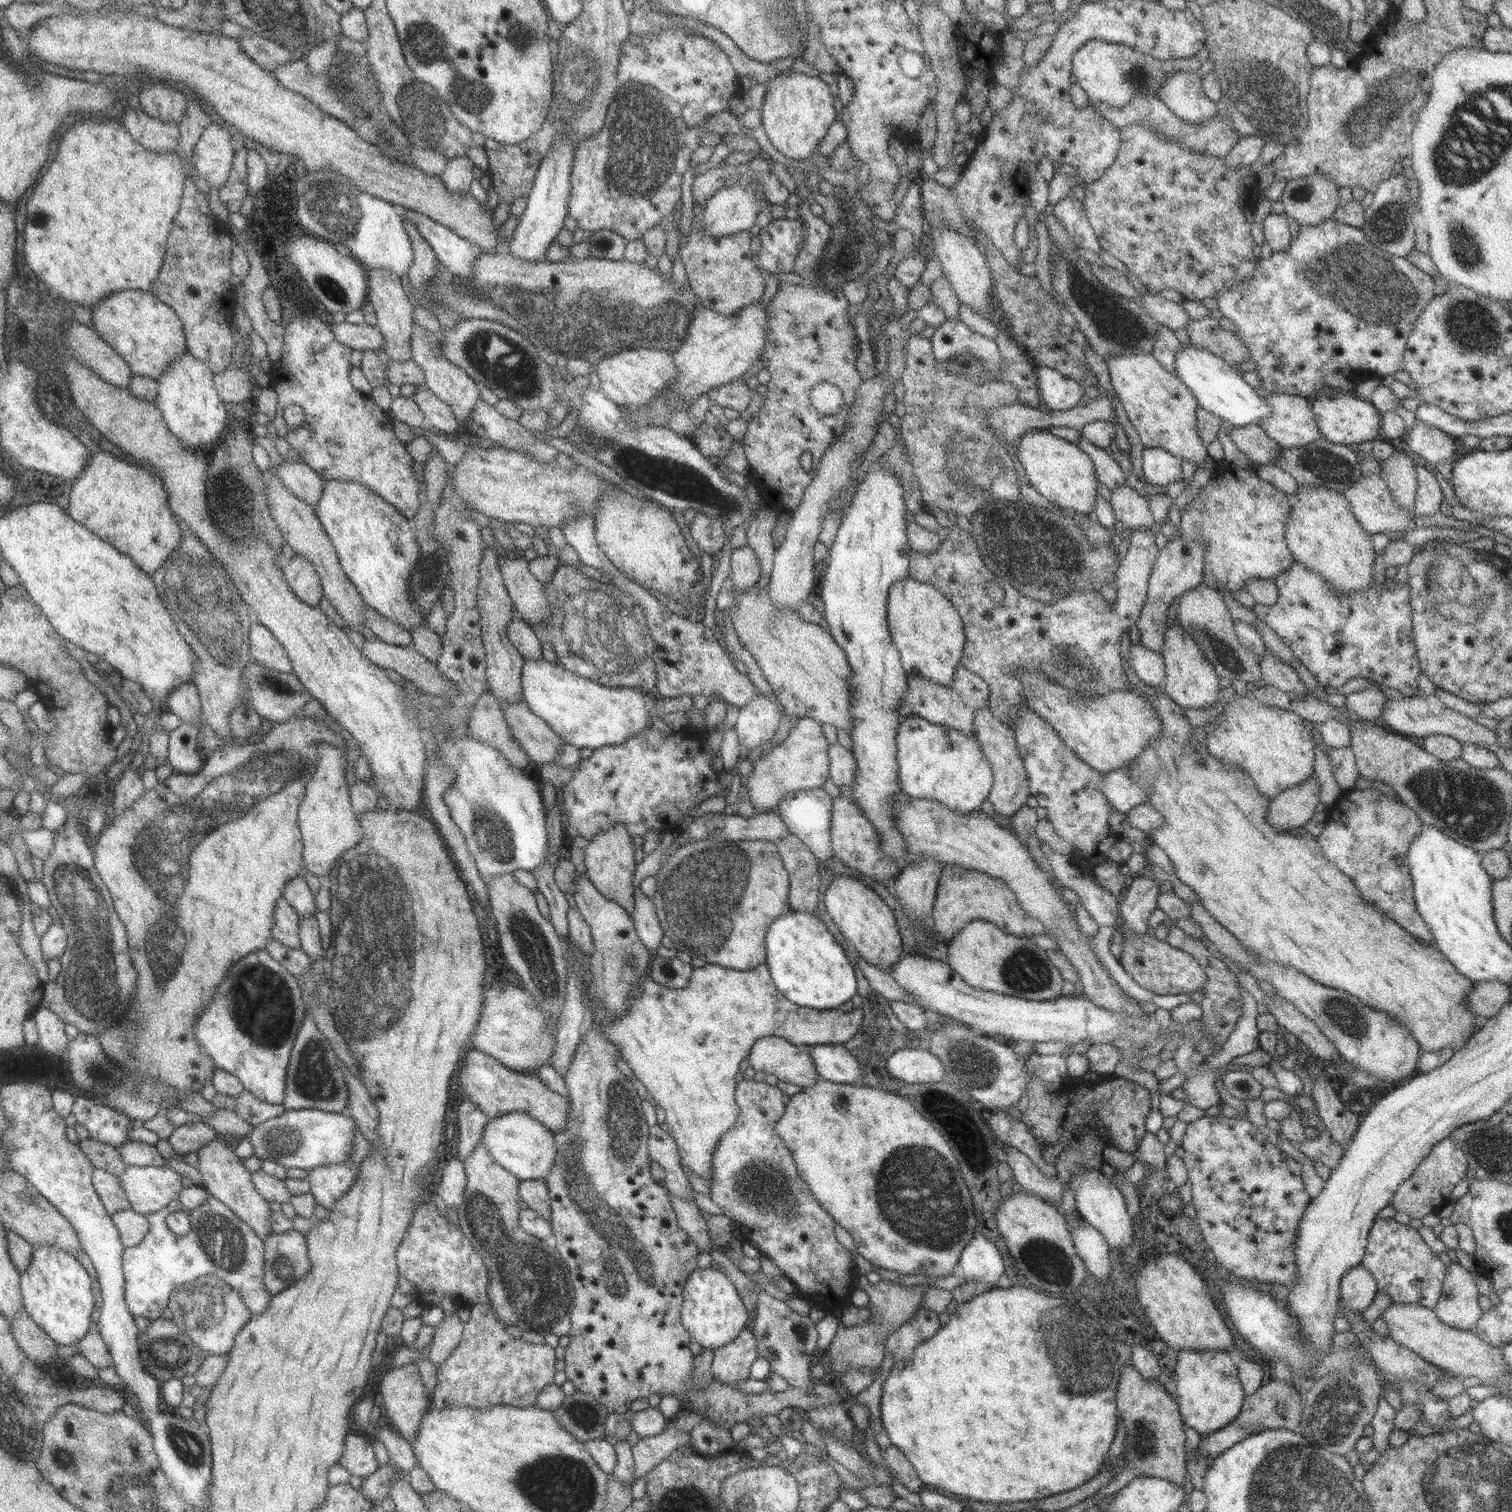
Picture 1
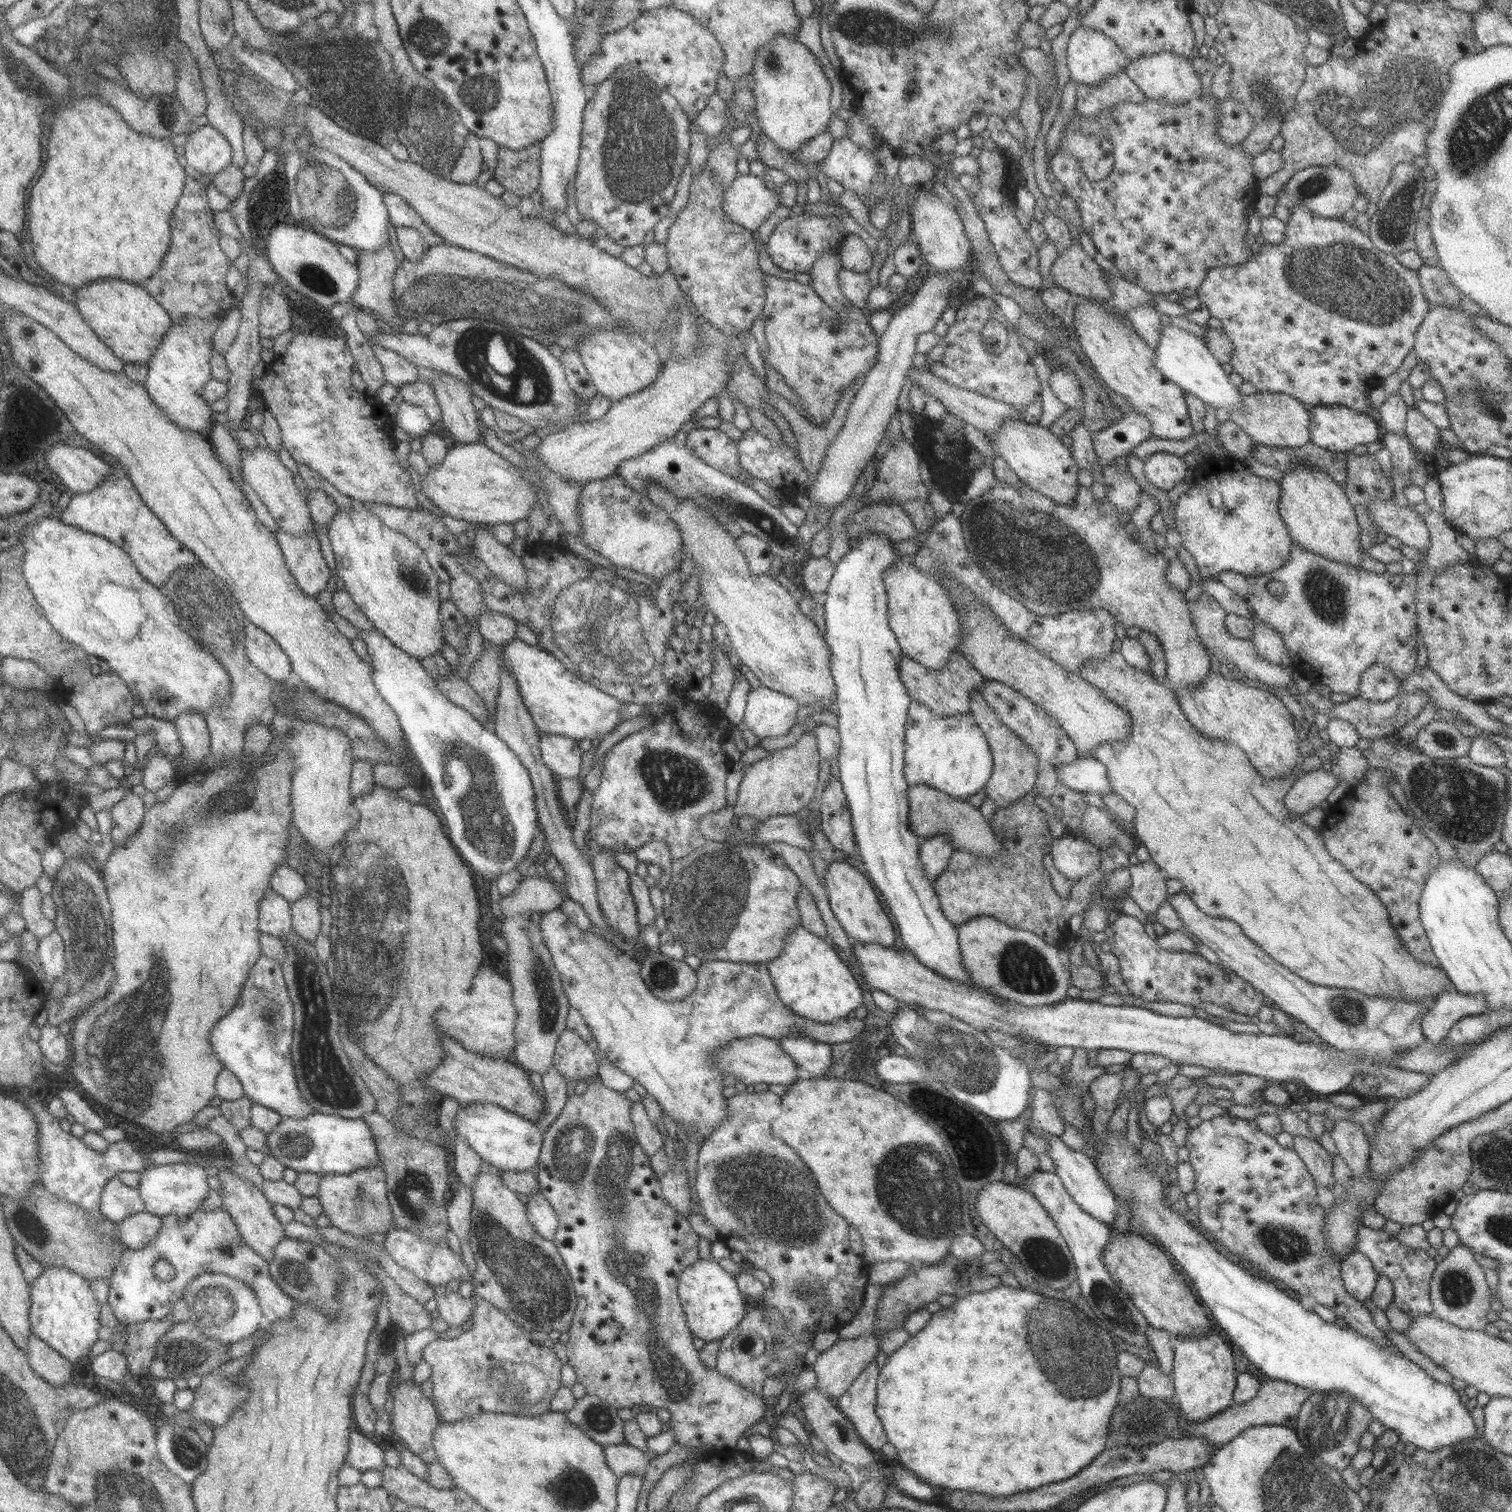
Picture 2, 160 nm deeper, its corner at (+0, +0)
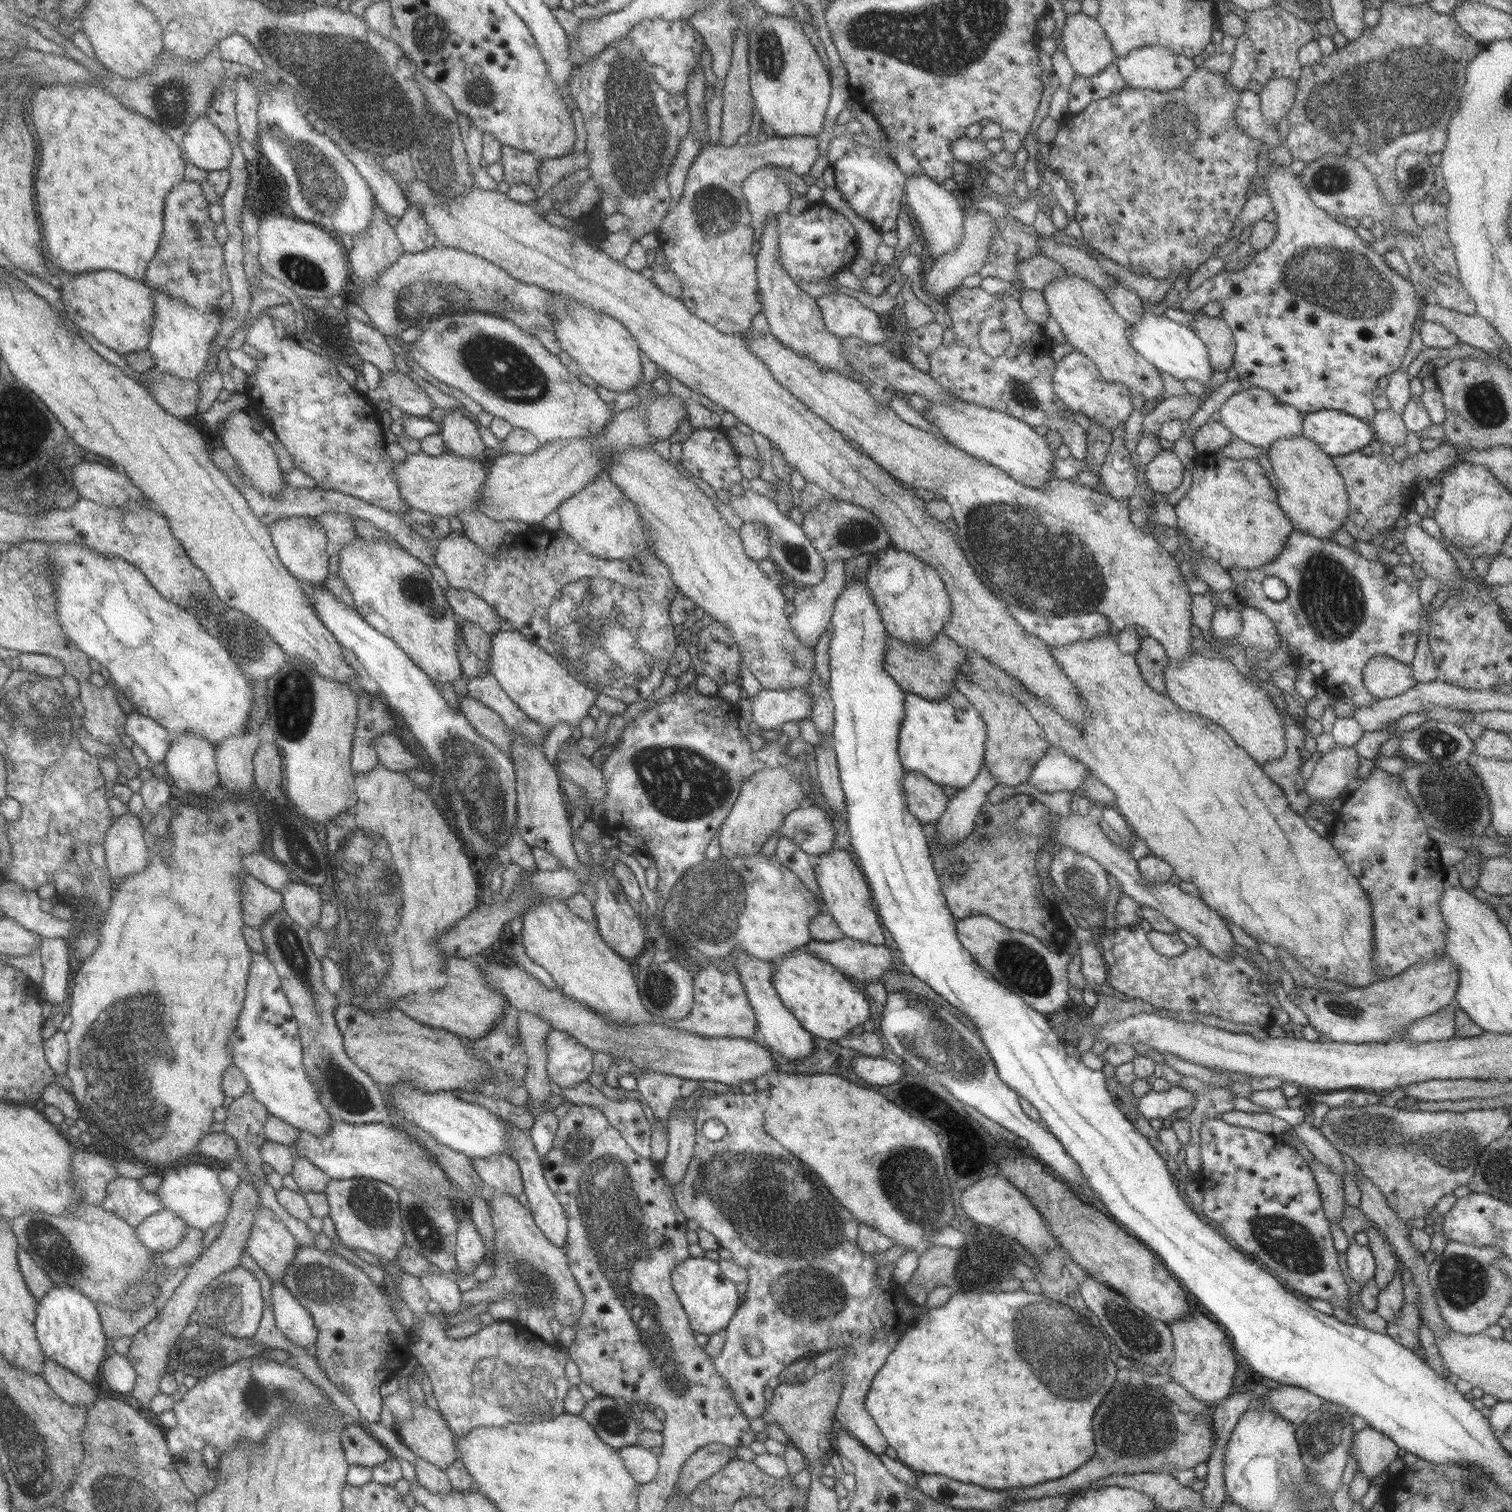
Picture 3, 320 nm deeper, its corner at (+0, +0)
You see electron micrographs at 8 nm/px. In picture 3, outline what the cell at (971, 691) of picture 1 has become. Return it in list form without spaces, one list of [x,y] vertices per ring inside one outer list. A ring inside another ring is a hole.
[[[943,630],[929,645],[919,647],[888,635],[883,667],[906,693],[914,693],[928,700],[942,700],[952,689],[956,689],[955,676],[965,665],[966,654],[965,648],[952,640]]]

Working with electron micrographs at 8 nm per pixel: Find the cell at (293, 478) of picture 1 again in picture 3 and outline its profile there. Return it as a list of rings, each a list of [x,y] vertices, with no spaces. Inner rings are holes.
[[[326,510],[318,516],[318,520],[326,530],[329,543],[334,544],[338,550],[346,548],[359,537],[349,514]]]

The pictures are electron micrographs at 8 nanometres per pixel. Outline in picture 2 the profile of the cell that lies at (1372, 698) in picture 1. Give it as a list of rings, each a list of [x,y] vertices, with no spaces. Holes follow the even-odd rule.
[[[1373,664],[1361,674],[1359,696],[1371,701],[1390,700],[1401,692],[1401,681],[1384,665]]]

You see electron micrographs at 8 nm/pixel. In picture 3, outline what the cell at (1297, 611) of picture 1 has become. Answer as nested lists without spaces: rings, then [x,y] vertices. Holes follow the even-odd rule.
[[[1300,529],[1290,533],[1282,552],[1269,563],[1256,568],[1232,567],[1228,571],[1233,582],[1231,590],[1236,593],[1240,602],[1244,606],[1257,608],[1270,617],[1290,644],[1293,664],[1306,666],[1311,670],[1316,676],[1315,684],[1334,697],[1346,698],[1355,706],[1370,706],[1376,698],[1362,682],[1363,668],[1368,659],[1374,655],[1386,655],[1406,664],[1411,664],[1414,660],[1422,614],[1420,579],[1413,586],[1401,579],[1398,580],[1398,588],[1390,588],[1390,570],[1380,560],[1366,559],[1358,550],[1333,540],[1322,540]],[[1267,576],[1277,576],[1288,585],[1289,593],[1284,600],[1274,602],[1264,597],[1263,580]]]

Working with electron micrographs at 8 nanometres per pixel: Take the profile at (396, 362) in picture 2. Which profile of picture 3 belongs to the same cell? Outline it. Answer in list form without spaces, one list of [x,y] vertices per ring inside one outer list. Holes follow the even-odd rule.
[[[353,316],[344,317],[344,320],[349,327],[349,336],[364,361],[372,362],[382,374],[398,372],[394,364],[393,351],[386,341],[385,334]]]

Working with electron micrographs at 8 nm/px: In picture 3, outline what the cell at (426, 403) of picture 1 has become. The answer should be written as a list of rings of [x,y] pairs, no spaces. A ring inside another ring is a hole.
[[[402,372],[382,374],[380,384],[371,388],[368,398],[374,402],[380,400],[391,402],[405,414],[426,417],[433,409],[433,402],[428,394]]]

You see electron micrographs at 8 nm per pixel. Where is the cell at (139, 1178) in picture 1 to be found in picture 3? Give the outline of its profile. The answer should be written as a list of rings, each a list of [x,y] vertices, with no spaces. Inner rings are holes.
[[[194,1163],[186,1166],[177,1166],[160,1172],[165,1180],[163,1187],[156,1192],[166,1210],[172,1210],[182,1216],[190,1227],[196,1228],[202,1233],[206,1233],[210,1227],[224,1221],[229,1215],[231,1208],[231,1198],[218,1179],[219,1170],[213,1170],[204,1164]]]

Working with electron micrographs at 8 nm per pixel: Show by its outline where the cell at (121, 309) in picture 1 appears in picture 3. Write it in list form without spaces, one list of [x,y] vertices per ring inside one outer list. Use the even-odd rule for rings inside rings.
[[[98,270],[98,272],[84,272],[78,275],[66,273],[61,291],[68,314],[78,326],[91,333],[104,345],[124,356],[150,348],[158,313],[156,313],[154,290],[144,281],[125,276],[114,270]]]

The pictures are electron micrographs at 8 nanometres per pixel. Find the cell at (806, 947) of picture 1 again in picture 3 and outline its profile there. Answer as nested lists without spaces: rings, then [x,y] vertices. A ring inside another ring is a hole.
[[[793,952],[792,957],[788,957],[782,965],[778,965],[775,969],[774,984],[782,1004],[800,1021],[801,1027],[812,1036],[838,1042],[841,1038],[848,1036],[852,1028],[863,1025],[866,1020],[872,1018],[871,1005],[860,988],[848,981],[847,976],[829,962],[810,956],[807,952]]]

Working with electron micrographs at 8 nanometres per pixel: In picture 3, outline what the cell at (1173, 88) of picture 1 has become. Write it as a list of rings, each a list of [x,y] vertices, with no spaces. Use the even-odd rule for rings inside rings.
[[[1150,45],[1138,48],[1116,60],[1119,73],[1128,87],[1133,89],[1152,89],[1164,92],[1181,87],[1183,82],[1197,67],[1192,58],[1174,53],[1169,47]]]

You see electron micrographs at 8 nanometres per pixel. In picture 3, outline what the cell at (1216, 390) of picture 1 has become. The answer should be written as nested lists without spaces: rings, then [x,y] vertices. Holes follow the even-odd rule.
[[[1144,310],[1142,318],[1127,332],[1127,337],[1139,354],[1160,372],[1166,372],[1182,382],[1188,379],[1195,380],[1204,388],[1210,384],[1210,376],[1214,374],[1214,370],[1211,369],[1208,360],[1207,348],[1188,326],[1176,324],[1166,316],[1156,316]]]

